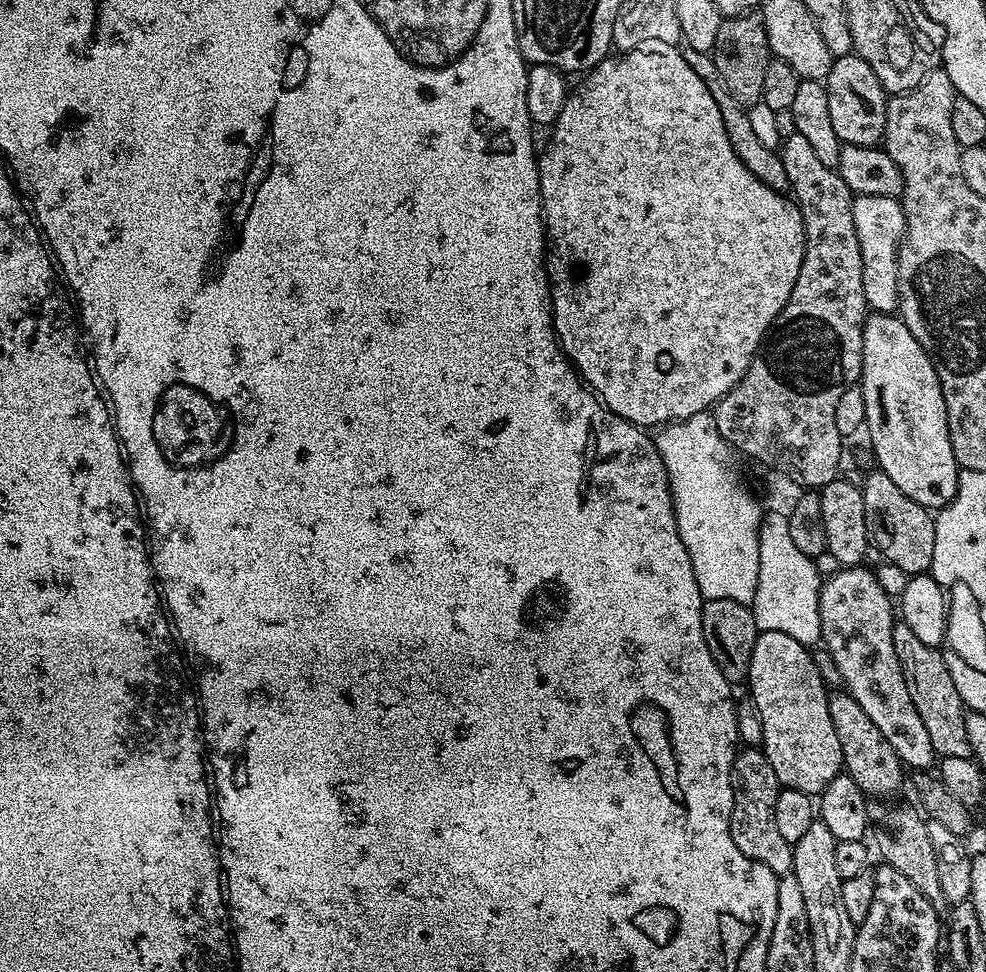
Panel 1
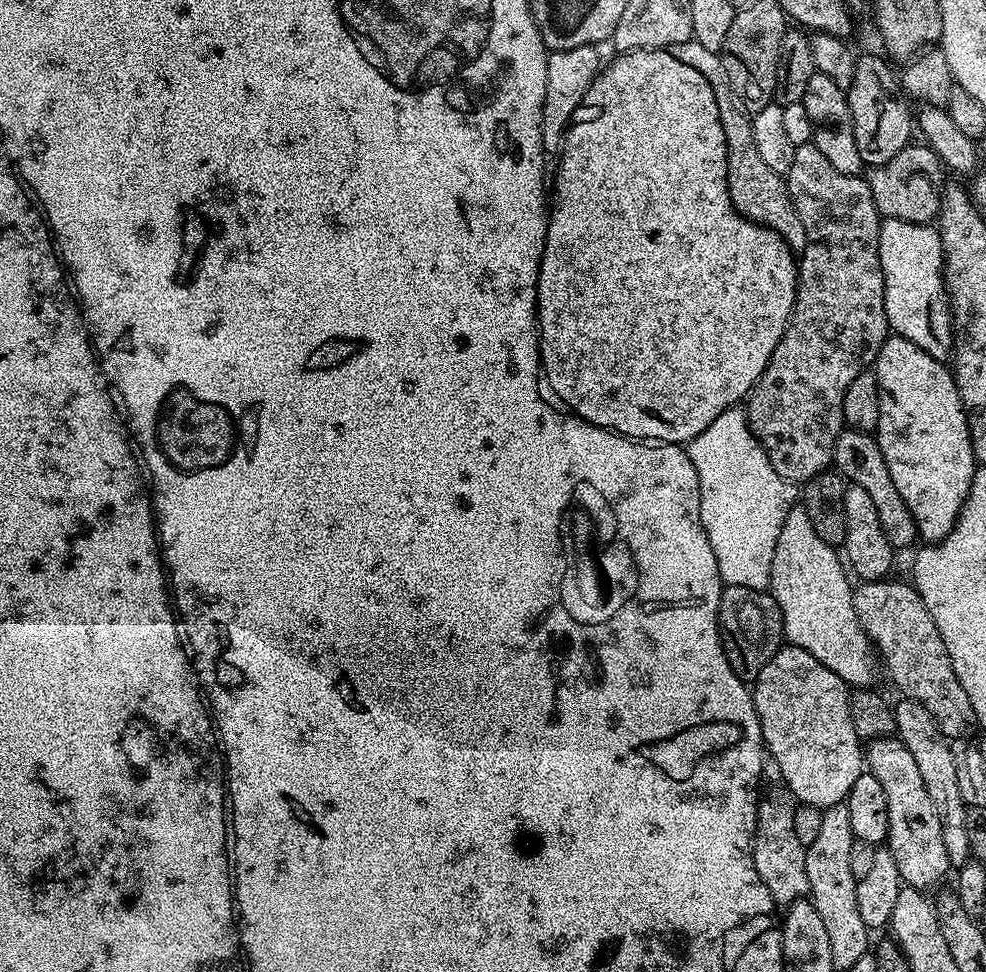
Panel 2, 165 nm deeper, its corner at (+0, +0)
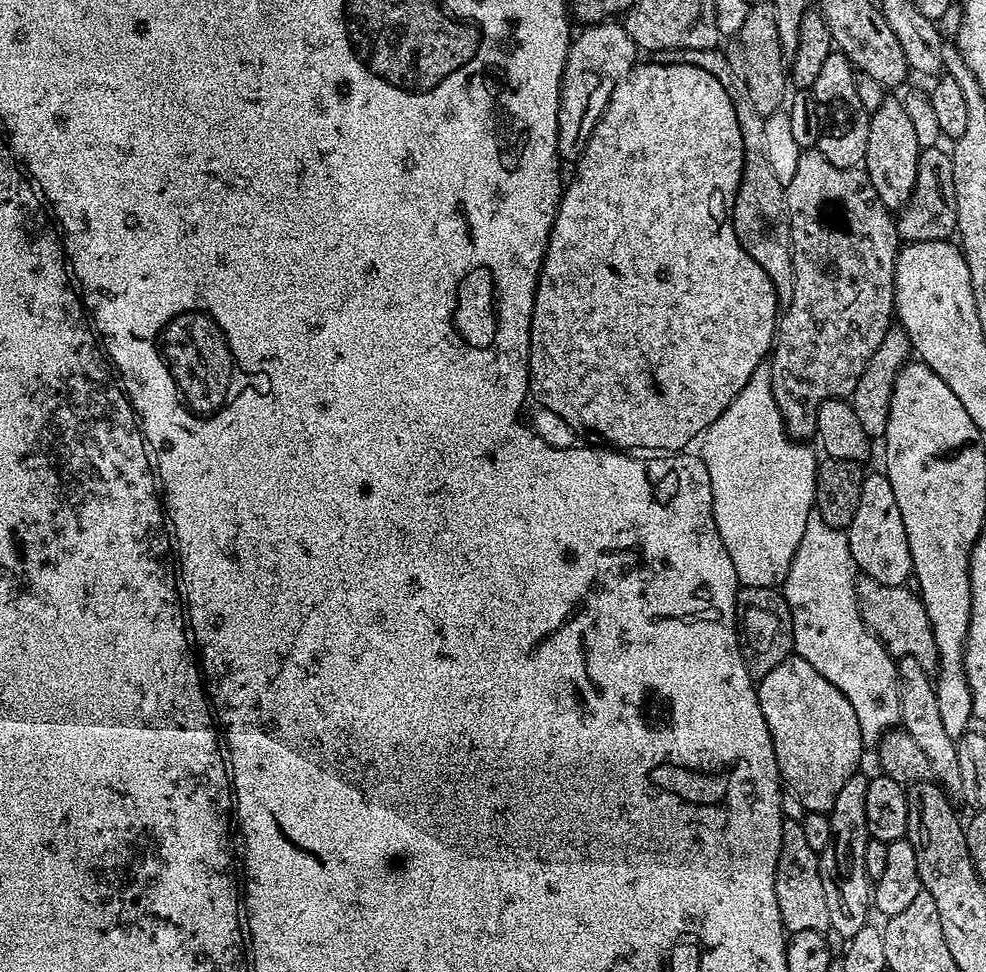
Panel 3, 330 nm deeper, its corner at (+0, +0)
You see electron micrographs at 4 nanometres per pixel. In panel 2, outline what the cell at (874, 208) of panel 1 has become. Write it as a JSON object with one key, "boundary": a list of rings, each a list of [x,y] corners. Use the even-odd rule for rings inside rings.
{"boundary":[[[881,219],[878,258],[882,262],[889,329],[935,360],[947,361],[954,351],[954,309],[944,287],[944,247],[939,231],[932,224]]]}

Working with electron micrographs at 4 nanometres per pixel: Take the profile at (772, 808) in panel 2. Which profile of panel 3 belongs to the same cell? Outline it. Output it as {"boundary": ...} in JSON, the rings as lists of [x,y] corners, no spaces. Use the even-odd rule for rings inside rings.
{"boundary":[[[785,819],[782,826],[782,850],[778,870],[774,874],[774,894],[778,894],[778,910],[789,933],[814,930],[827,933],[830,929],[830,909],[826,906],[826,893],[822,887],[820,858],[806,843],[806,833],[798,821]]]}

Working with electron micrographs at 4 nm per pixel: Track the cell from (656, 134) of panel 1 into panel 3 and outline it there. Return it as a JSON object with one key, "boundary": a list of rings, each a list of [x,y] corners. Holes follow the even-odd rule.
{"boundary":[[[637,63],[614,86],[604,117],[594,126],[586,150],[575,161],[572,181],[565,183],[556,221],[548,236],[540,281],[536,284],[534,310],[530,322],[528,347],[528,387],[531,399],[549,408],[560,420],[565,420],[580,432],[597,436],[597,441],[616,450],[663,450],[676,454],[692,439],[699,437],[730,406],[730,402],[750,382],[750,374],[765,363],[776,339],[778,303],[775,287],[766,270],[742,250],[732,225],[732,204],[735,201],[744,154],[742,132],[738,130],[738,107],[733,93],[724,89],[725,81],[694,65],[662,65]]]}

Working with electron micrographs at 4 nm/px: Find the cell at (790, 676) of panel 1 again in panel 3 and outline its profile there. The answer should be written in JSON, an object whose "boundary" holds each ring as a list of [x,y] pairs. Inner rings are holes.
{"boundary":[[[795,654],[759,680],[756,693],[762,706],[762,718],[766,718],[770,730],[780,778],[787,791],[798,796],[806,812],[831,813],[834,798],[838,798],[848,779],[857,775],[860,755],[866,751],[854,706],[850,706],[846,694],[842,694],[838,686],[828,682],[805,658]]]}

